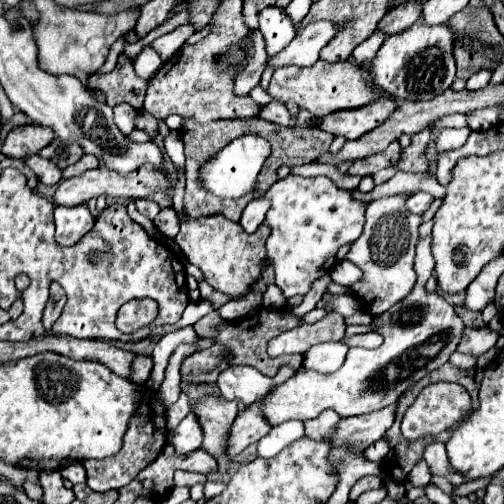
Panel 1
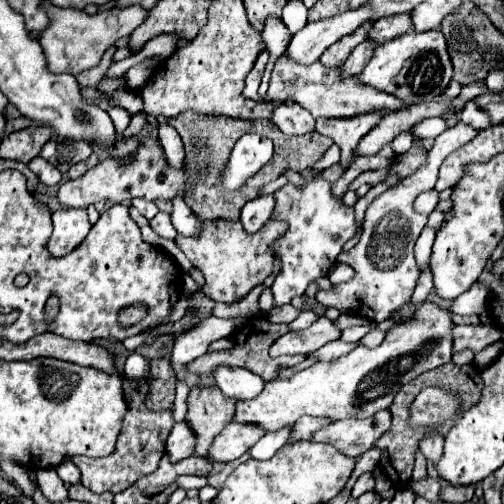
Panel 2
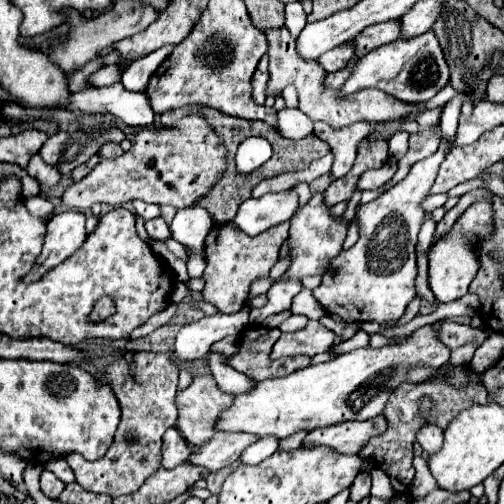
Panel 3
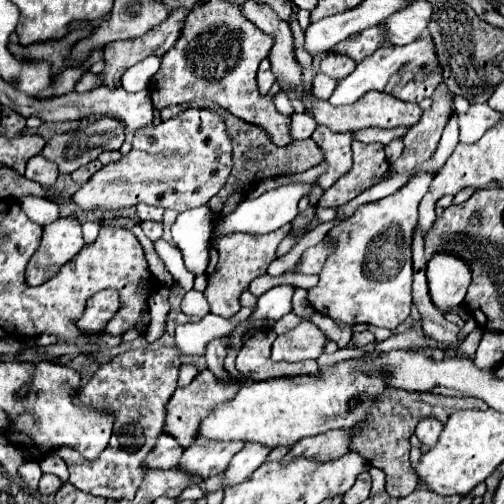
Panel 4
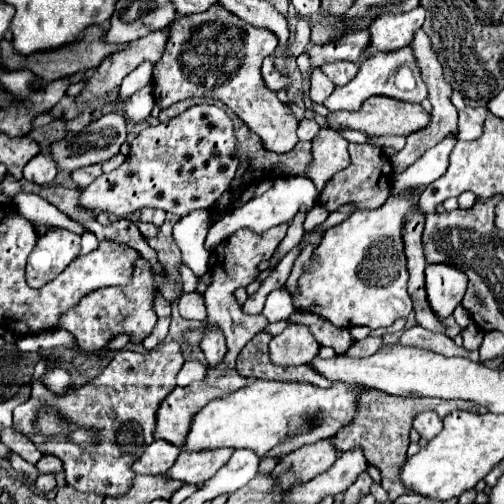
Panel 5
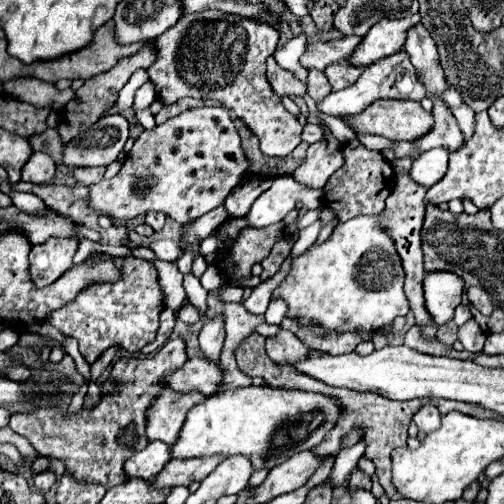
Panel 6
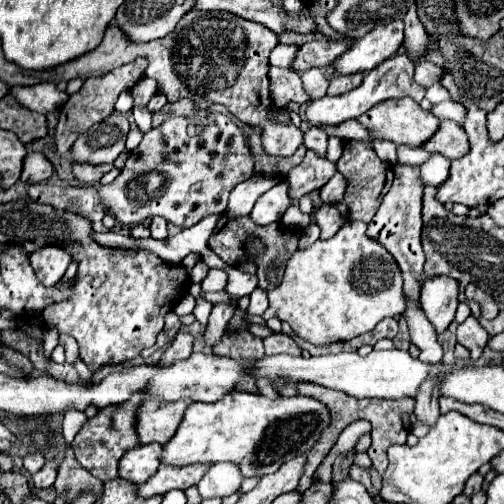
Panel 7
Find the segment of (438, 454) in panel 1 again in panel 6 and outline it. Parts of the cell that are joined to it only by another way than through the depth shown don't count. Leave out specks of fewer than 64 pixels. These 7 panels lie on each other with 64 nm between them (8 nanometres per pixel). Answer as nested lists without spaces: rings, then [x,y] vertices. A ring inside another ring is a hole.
[[[426,404],[424,408],[420,408],[420,412],[416,412],[414,424],[418,426],[420,432],[430,434],[430,432],[434,432],[434,430],[440,428],[440,412],[436,410],[436,406]]]

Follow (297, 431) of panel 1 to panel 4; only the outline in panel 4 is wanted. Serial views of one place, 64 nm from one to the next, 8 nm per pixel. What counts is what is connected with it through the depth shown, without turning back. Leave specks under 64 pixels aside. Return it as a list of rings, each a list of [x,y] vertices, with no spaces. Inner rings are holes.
[[[246,444],[230,462],[228,470],[226,470],[226,478],[224,478],[224,484],[222,486],[228,486],[228,484],[238,484],[240,480],[248,478],[270,454],[270,448],[266,448],[264,444]]]

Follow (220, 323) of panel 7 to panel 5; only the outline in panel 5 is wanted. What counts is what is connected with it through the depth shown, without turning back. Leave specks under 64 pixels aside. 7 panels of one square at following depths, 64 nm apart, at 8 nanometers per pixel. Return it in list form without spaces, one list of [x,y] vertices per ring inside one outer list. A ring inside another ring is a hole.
[[[220,330],[216,332],[208,332],[200,344],[206,360],[208,360],[208,366],[216,368],[224,356],[226,356],[226,342],[224,342],[224,334]]]

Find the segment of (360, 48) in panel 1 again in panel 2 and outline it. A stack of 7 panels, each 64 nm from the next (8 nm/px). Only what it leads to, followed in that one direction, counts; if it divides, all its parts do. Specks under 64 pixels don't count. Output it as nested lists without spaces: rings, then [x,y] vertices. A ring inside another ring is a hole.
[[[366,40],[359,44],[342,66],[342,78],[359,74],[371,59],[377,44]]]

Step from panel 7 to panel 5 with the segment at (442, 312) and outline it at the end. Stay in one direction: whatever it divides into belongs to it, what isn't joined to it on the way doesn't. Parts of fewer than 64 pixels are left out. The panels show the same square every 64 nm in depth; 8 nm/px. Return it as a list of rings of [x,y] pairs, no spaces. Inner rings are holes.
[[[452,264],[426,266],[426,292],[428,302],[440,318],[446,318],[462,302],[468,286],[468,276]]]

